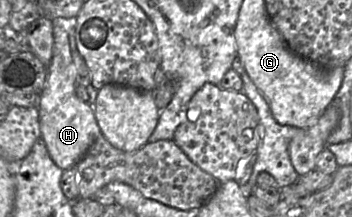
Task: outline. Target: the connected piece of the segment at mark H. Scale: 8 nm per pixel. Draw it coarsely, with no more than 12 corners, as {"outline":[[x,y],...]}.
{"outline":[[53,25],[41,138],[63,171],[101,135],[75,93],[68,34]]}

